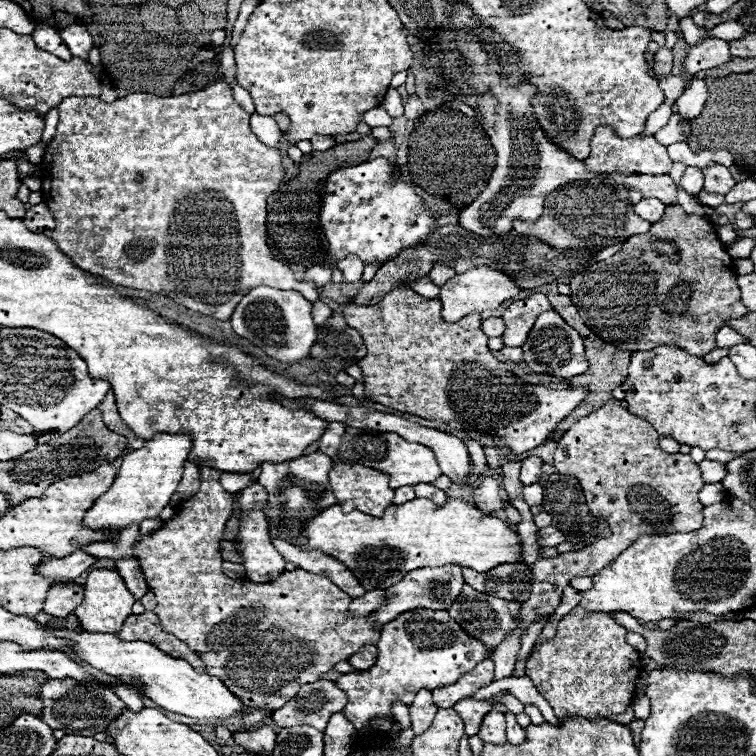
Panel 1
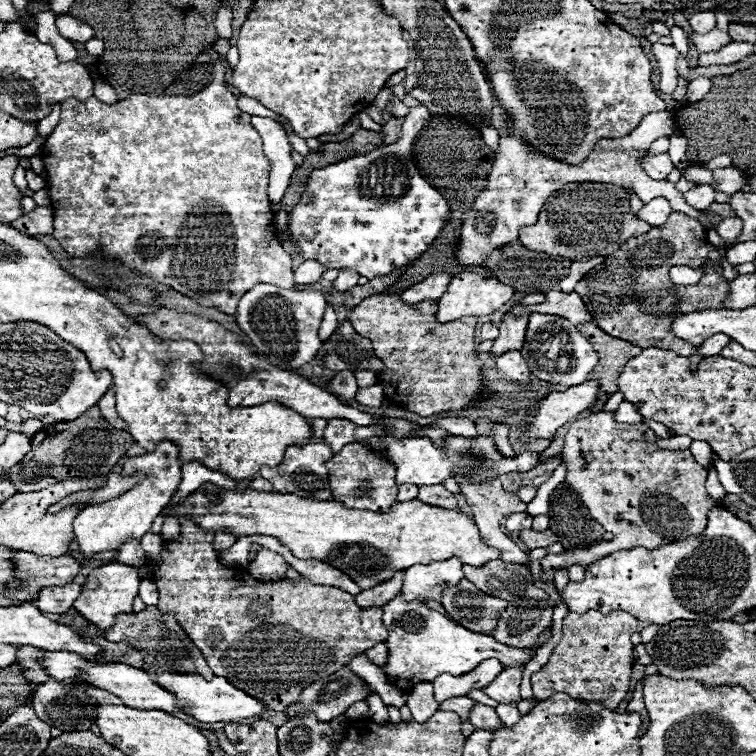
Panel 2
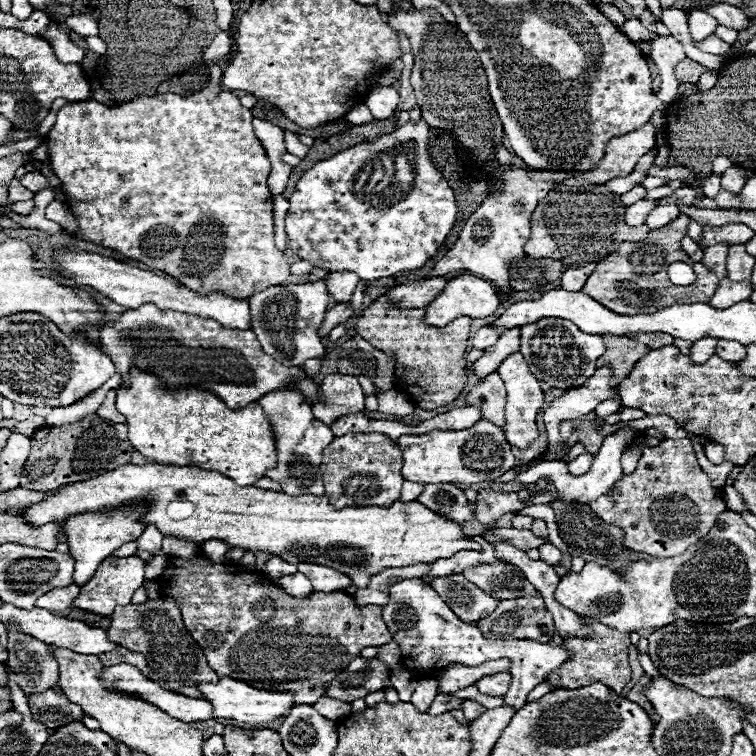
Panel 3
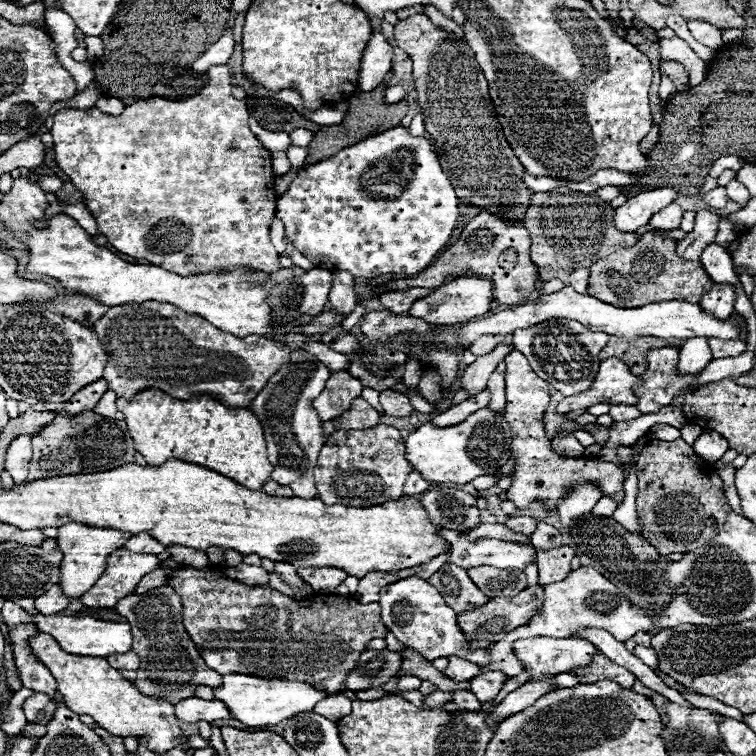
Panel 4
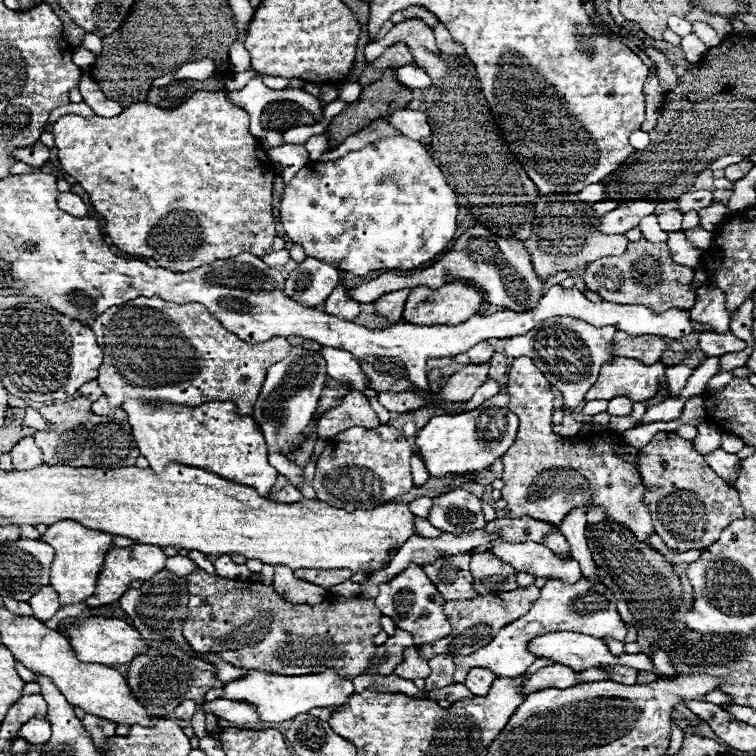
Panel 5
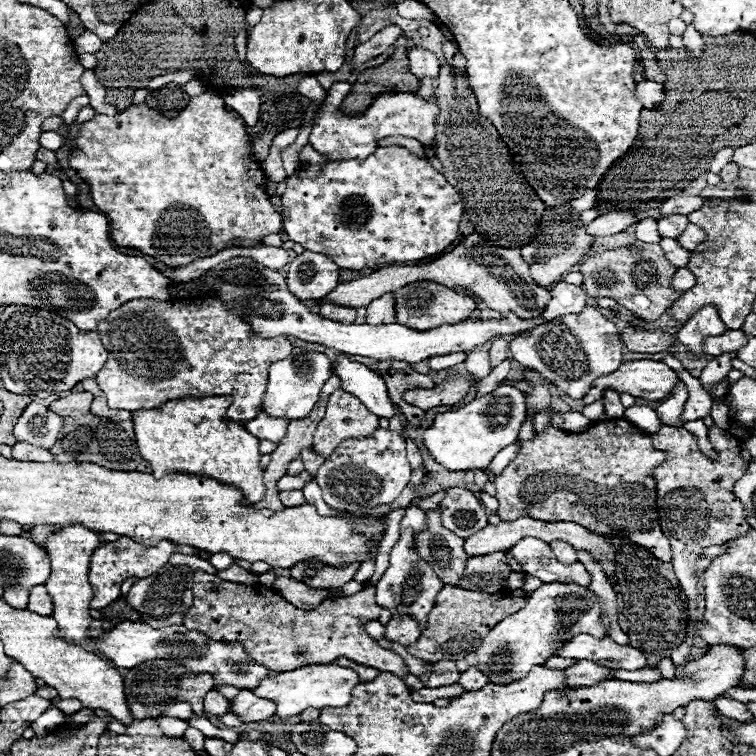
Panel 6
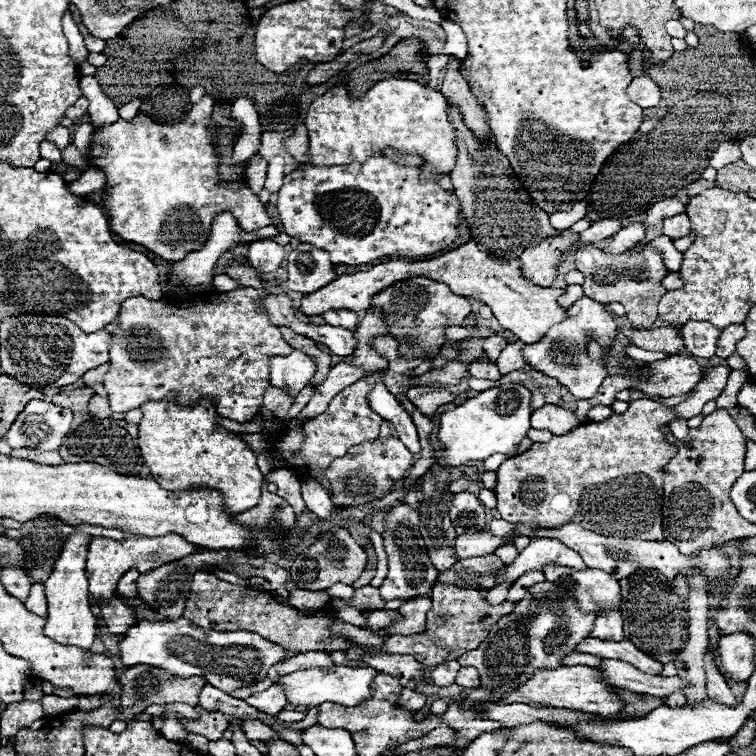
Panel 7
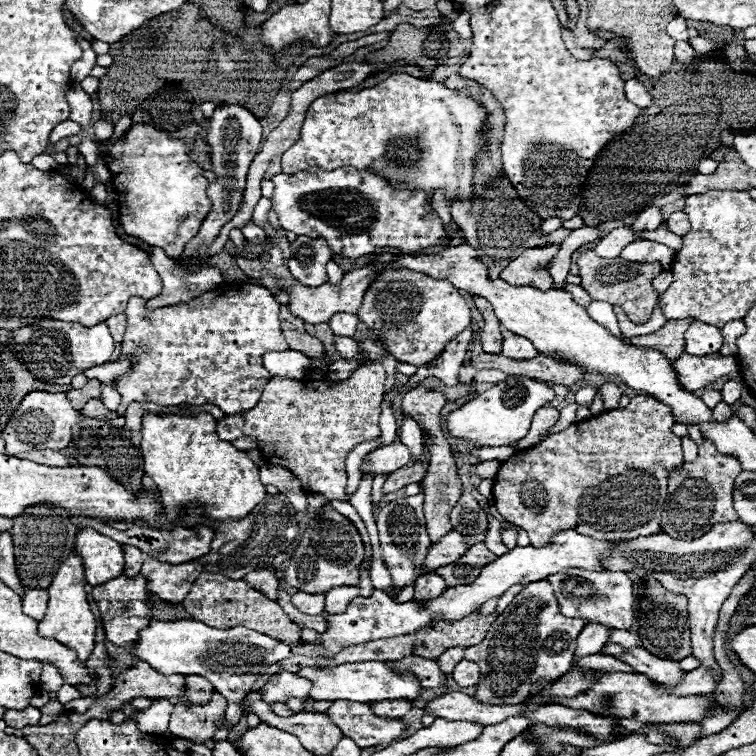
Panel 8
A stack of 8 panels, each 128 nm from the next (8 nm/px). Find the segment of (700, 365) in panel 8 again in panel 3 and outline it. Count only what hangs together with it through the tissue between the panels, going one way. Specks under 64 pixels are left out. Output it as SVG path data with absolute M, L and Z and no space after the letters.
M598 368L584 386L566 390L560 398L552 400L544 410L544 426L552 444L560 440L558 424L562 420L578 420L610 398L618 398L618 390L610 388L610 368Z

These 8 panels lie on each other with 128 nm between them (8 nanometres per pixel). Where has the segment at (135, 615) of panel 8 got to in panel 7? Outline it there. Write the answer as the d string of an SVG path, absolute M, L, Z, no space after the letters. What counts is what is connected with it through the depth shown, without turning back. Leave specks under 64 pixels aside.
M114 596L108 602L102 602L100 610L102 610L102 618L106 620L110 634L116 634L116 636L124 634L124 632L128 632L130 626L136 624L134 610L130 606L126 606L120 596Z

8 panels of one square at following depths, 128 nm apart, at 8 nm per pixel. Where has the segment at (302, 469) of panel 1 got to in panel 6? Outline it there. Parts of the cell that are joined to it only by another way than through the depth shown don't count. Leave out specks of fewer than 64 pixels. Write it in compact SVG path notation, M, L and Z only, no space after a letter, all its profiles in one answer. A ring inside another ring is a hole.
M294 348L288 358L270 366L268 386L262 398L262 412L266 412L272 418L286 418L288 422L302 420L304 416L308 416L308 412L312 412L318 400L320 388L326 384L330 376L332 376L332 368L326 354ZM315 479L308 482L302 491L306 502L308 502L308 504L314 504L314 506L318 508L318 512L320 512L320 514L326 514L326 516L336 514L336 510L334 510L334 508L330 508L330 506L322 500L322 492Z

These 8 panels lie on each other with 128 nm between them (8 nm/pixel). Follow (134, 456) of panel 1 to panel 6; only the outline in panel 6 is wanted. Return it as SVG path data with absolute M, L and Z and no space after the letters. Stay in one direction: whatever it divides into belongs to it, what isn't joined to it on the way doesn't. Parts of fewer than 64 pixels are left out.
M72 524L66 528L58 528L48 536L46 540L46 550L52 560L52 574L46 582L46 588L54 600L54 620L58 622L60 636L62 640L70 644L80 644L90 638L90 600L92 600L92 586L88 582L88 572L90 572L90 558L94 550L102 544L100 532L88 530L80 524Z

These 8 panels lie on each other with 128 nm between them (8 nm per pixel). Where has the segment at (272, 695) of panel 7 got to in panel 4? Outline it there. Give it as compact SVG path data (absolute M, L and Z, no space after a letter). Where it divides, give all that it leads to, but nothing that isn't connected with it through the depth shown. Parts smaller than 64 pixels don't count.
M186 698L178 702L178 718L182 722L214 722L214 720L224 720L224 718L232 718L228 708L218 702L218 700L202 700L202 698Z

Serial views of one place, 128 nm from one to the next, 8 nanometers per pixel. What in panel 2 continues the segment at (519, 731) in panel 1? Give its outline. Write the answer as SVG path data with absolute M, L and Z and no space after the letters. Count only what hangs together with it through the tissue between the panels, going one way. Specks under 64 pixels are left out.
M500 704L496 708L496 712L498 712L498 716L500 716L500 720L502 720L504 726L512 726L516 720L520 720L520 714L518 714L516 704L514 706L512 704Z

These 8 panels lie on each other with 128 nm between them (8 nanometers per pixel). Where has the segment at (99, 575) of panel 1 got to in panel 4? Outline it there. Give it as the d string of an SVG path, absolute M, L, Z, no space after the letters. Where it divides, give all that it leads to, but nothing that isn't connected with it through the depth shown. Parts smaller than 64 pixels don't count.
M120 548L108 556L104 574L80 600L88 608L114 608L118 600L134 594L142 576L156 568L160 568L156 554L136 554Z

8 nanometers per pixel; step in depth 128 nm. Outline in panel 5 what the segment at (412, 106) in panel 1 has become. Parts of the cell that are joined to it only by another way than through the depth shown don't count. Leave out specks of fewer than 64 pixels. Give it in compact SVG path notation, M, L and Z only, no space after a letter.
M402 134L398 136L386 136L374 144L364 146L362 150L354 150L350 154L346 154L344 158L338 160L330 160L330 162L308 162L286 186L282 200L280 200L280 222L282 228L286 232L286 236L294 242L300 244L306 252L306 256L314 256L316 260L322 260L324 264L330 264L338 270L344 272L352 272L356 276L366 276L368 272L374 270L394 270L394 272L410 272L420 268L424 262L430 262L434 256L438 256L440 252L446 250L446 246L452 242L454 232L456 232L456 214L458 214L458 202L456 202L456 192L446 184L440 168L436 166L434 158L430 156L430 152L424 148L422 142L418 140L410 140Z

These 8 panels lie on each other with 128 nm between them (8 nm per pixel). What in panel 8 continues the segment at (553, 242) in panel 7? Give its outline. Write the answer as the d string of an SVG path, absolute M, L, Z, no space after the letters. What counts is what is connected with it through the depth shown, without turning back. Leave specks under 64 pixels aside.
M560 244L528 248L520 258L512 260L508 268L500 272L500 278L514 286L536 286L538 290L550 290L552 278L546 270L546 264L556 256L558 250Z

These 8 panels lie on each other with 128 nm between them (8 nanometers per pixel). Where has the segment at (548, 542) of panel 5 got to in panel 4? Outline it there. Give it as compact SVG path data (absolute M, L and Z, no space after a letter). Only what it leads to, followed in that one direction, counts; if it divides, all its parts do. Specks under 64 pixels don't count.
M538 522L538 528L536 528L536 532L530 536L530 542L532 542L532 546L536 546L536 548L550 550L550 548L562 546L562 536L560 536L560 532L558 532L554 526L550 526L550 524L546 524L546 522Z

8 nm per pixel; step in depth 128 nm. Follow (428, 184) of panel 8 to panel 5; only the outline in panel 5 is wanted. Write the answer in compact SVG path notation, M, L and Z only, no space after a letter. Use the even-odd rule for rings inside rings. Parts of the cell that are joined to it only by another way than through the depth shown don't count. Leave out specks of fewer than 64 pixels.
M346 82L338 88L338 100L342 100L346 103L352 103L357 100L361 94L362 86L357 82ZM402 108L402 110L396 110L388 122L398 128L404 136L408 138L414 138L414 140L422 140L426 136L430 136L430 126L426 122L426 114L420 112L420 110L408 110L408 108ZM320 134L320 136L312 136L304 146L310 152L310 160L316 162L328 150L328 140L326 140L324 134Z

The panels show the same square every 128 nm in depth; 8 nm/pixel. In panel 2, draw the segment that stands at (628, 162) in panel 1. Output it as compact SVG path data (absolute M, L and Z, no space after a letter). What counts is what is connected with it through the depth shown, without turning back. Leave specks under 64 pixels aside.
M646 152L640 156L640 164L642 164L644 172L648 172L648 176L652 176L654 180L662 180L674 170L674 164L670 162L670 156L666 152L658 154L658 156L650 156Z

